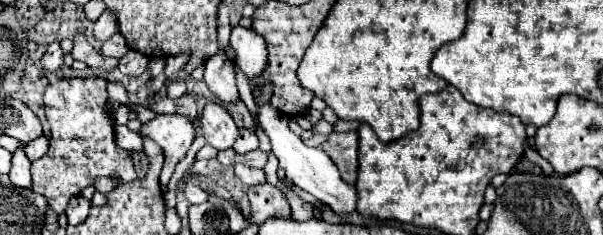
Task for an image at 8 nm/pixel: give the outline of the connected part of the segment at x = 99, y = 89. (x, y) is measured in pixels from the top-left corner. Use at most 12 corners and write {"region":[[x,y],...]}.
{"region":[[107,81],[45,89],[49,151],[31,189],[61,215],[97,177],[137,179]]}

